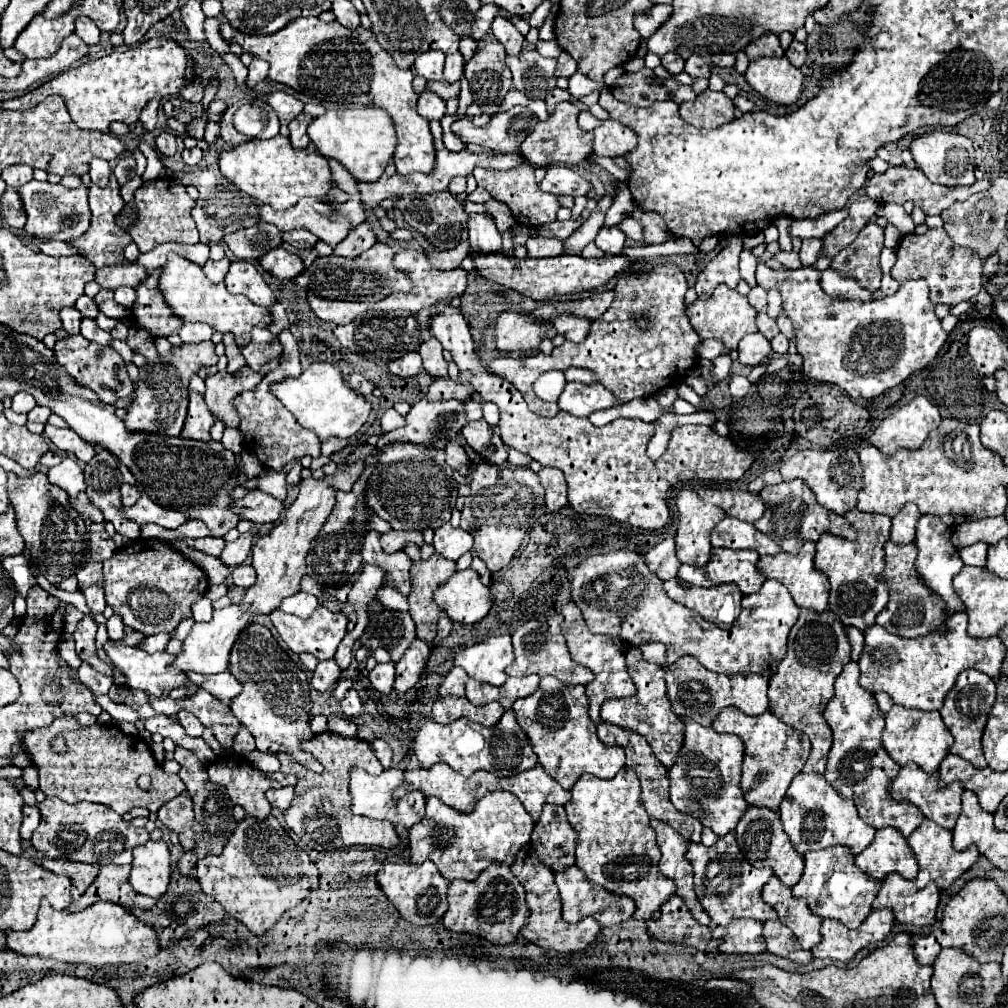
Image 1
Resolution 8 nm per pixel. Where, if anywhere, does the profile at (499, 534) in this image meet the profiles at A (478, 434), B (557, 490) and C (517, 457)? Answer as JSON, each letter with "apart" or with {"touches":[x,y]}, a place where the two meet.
{"A":{"touches":[494,464]},"B":{"touches":[543,490]},"C":{"touches":[516,466]}}

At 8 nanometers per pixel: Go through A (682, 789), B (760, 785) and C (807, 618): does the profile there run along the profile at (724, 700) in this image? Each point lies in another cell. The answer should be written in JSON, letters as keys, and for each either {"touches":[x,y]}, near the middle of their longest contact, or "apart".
{"A":{"touches":[697,721]},"B":{"touches":[740,711]},"C":{"touches":[767,695]}}

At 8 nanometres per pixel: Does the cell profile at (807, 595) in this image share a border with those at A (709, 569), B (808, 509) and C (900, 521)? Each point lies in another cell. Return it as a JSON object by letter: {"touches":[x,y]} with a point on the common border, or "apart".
{"A":{"touches":[759,569]},"B":{"touches":[800,547]},"C":"apart"}

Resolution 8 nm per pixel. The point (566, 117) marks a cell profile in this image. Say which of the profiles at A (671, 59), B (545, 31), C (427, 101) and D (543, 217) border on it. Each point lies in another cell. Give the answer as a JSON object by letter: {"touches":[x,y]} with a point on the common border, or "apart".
{"A":"apart","B":"apart","C":"apart","D":{"touches":[529,162]}}

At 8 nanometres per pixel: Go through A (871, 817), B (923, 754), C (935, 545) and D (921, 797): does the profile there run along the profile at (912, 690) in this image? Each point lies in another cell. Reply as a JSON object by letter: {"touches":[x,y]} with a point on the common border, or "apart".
{"A":{"touches":[859,683]},"B":{"touches":[914,708]},"C":{"touches":[955,613]},"D":"apart"}

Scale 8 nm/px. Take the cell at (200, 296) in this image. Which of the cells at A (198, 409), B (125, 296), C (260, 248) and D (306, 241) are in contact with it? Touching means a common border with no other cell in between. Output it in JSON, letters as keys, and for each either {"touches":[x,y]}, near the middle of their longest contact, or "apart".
{"A":"apart","B":"apart","C":"apart","D":"apart"}

